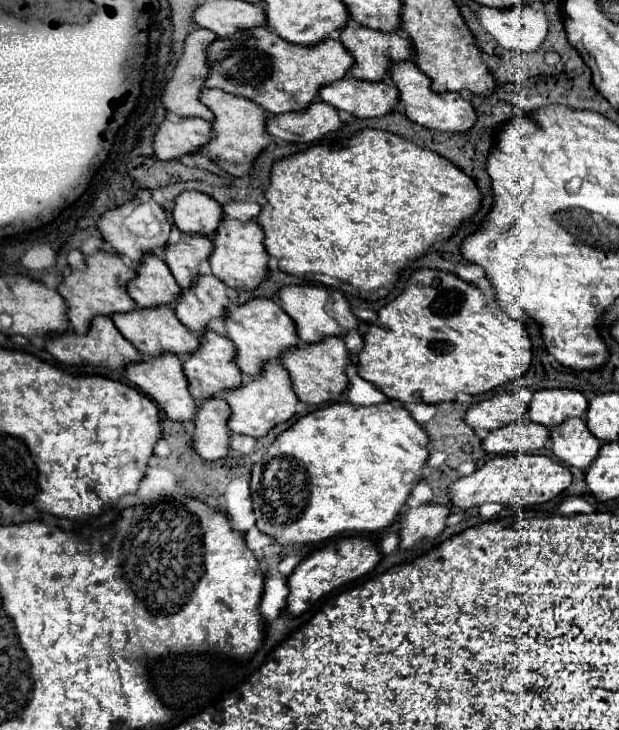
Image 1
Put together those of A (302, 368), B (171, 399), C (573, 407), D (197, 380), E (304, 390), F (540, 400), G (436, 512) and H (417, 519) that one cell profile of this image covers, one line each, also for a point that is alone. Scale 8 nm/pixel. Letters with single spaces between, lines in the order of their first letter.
A E
B
C F
D
G H

